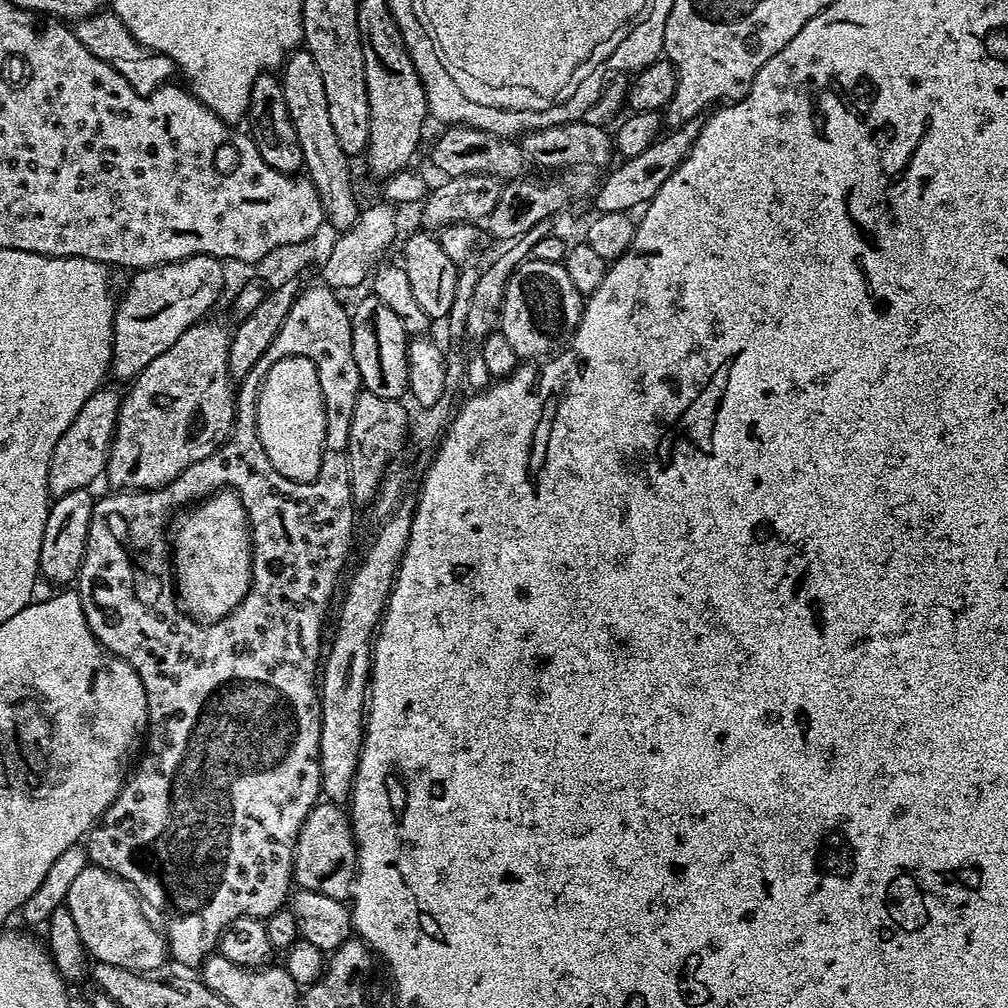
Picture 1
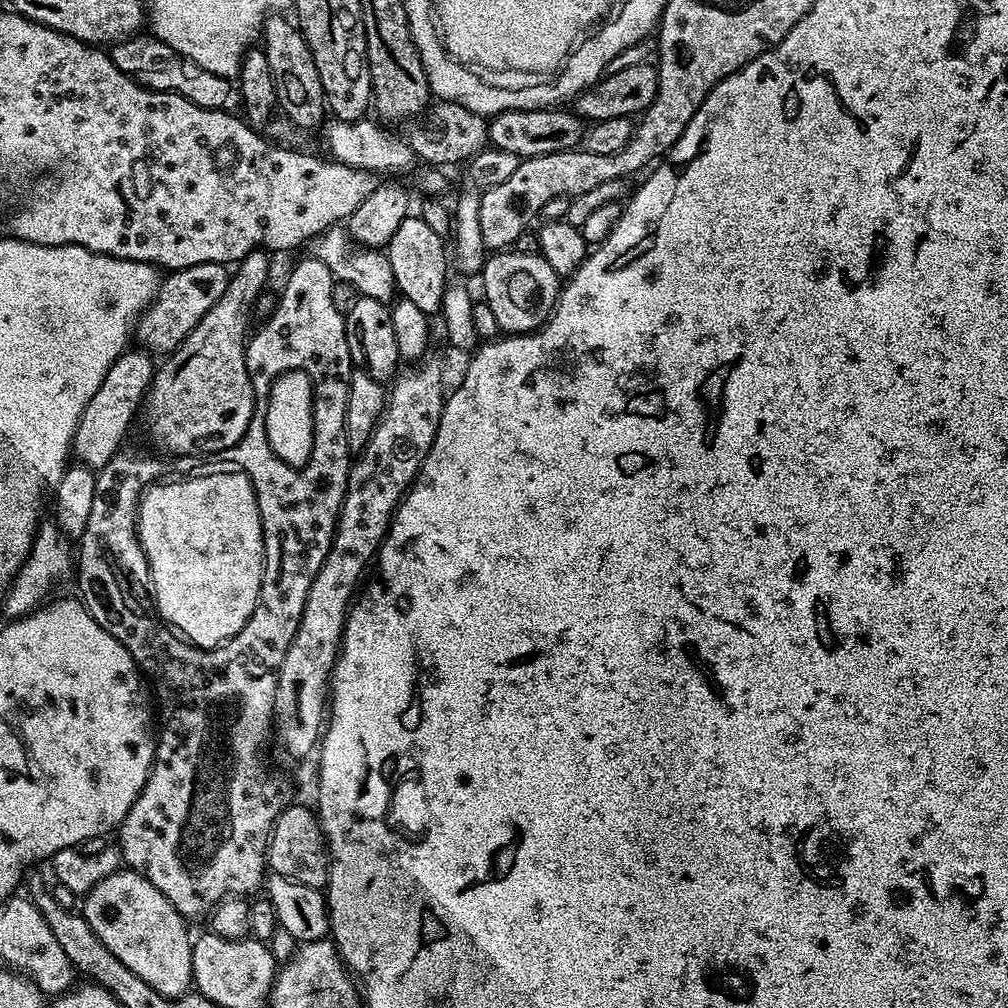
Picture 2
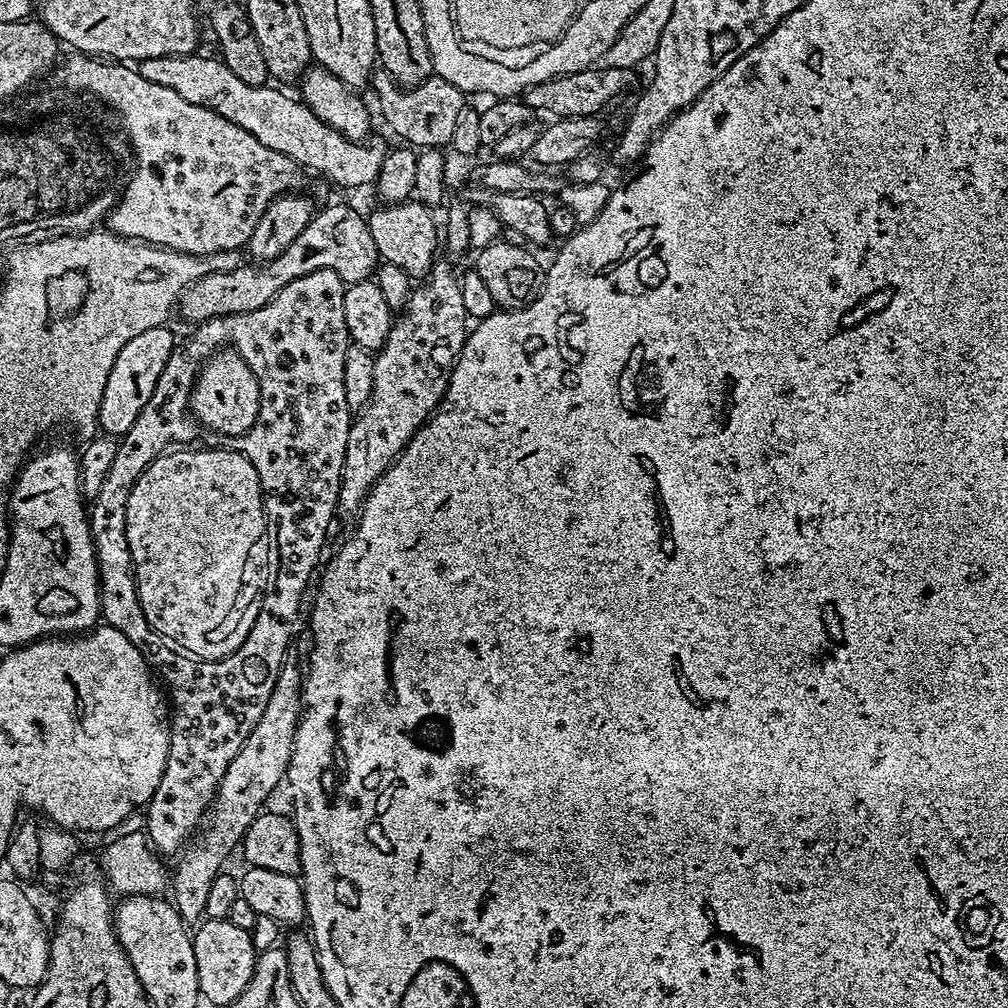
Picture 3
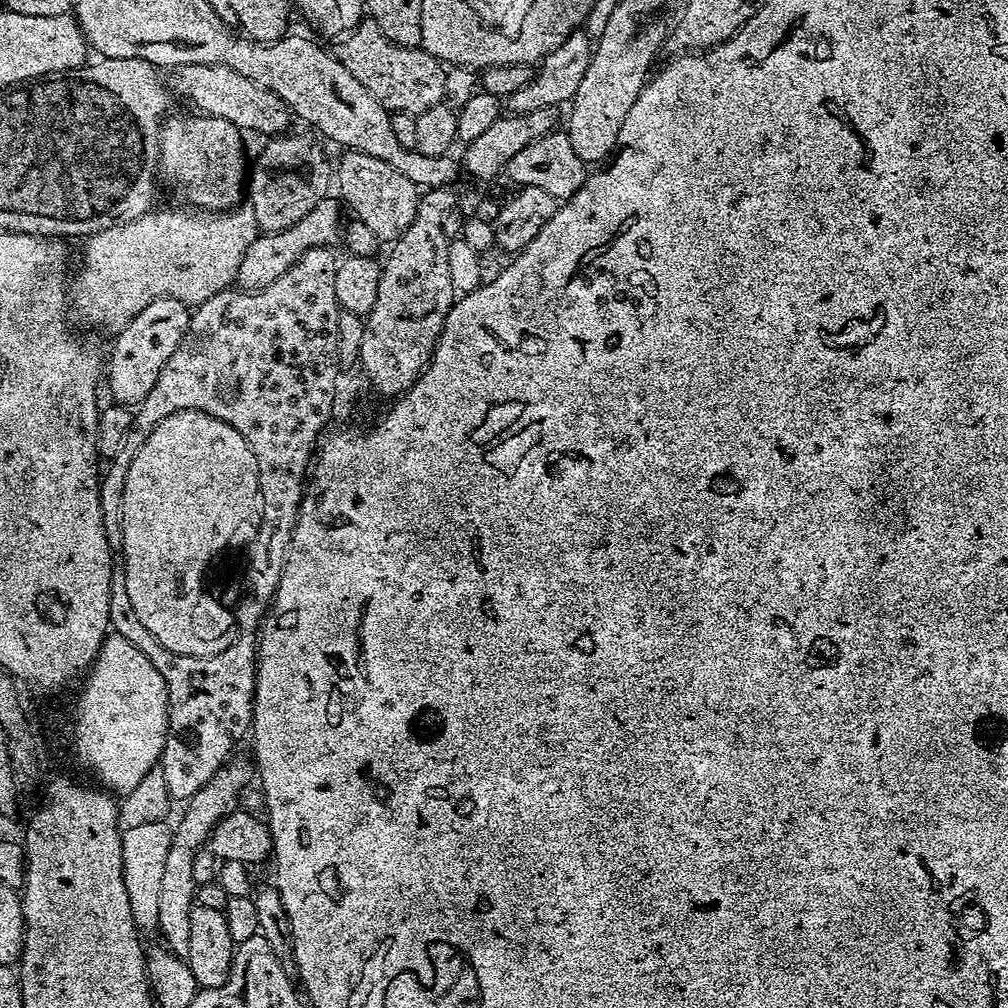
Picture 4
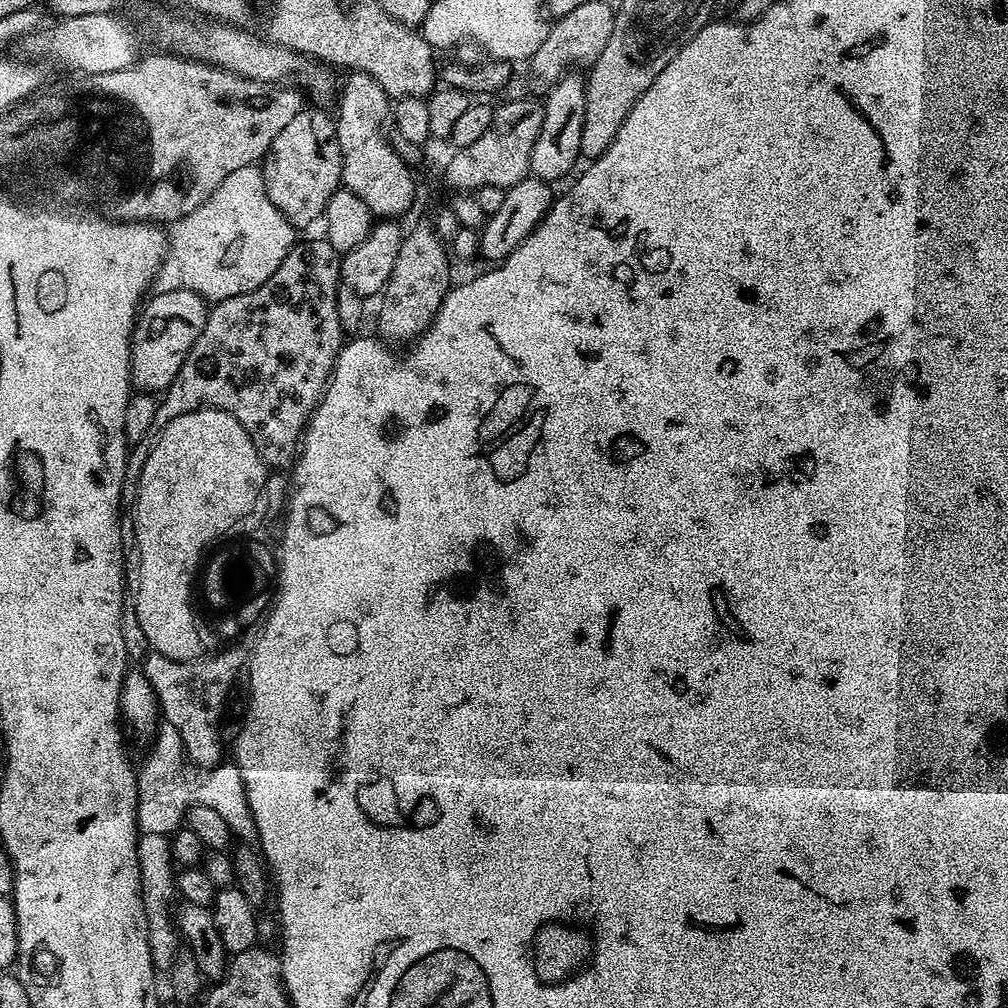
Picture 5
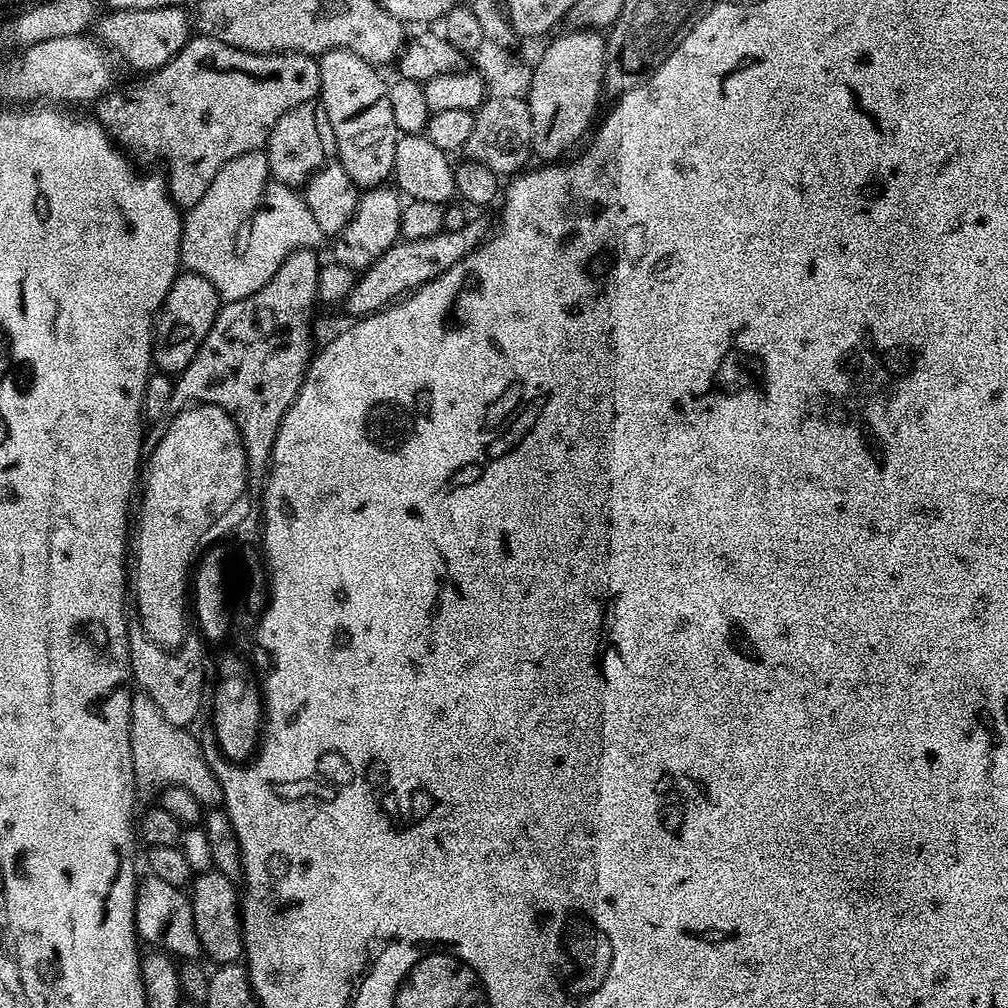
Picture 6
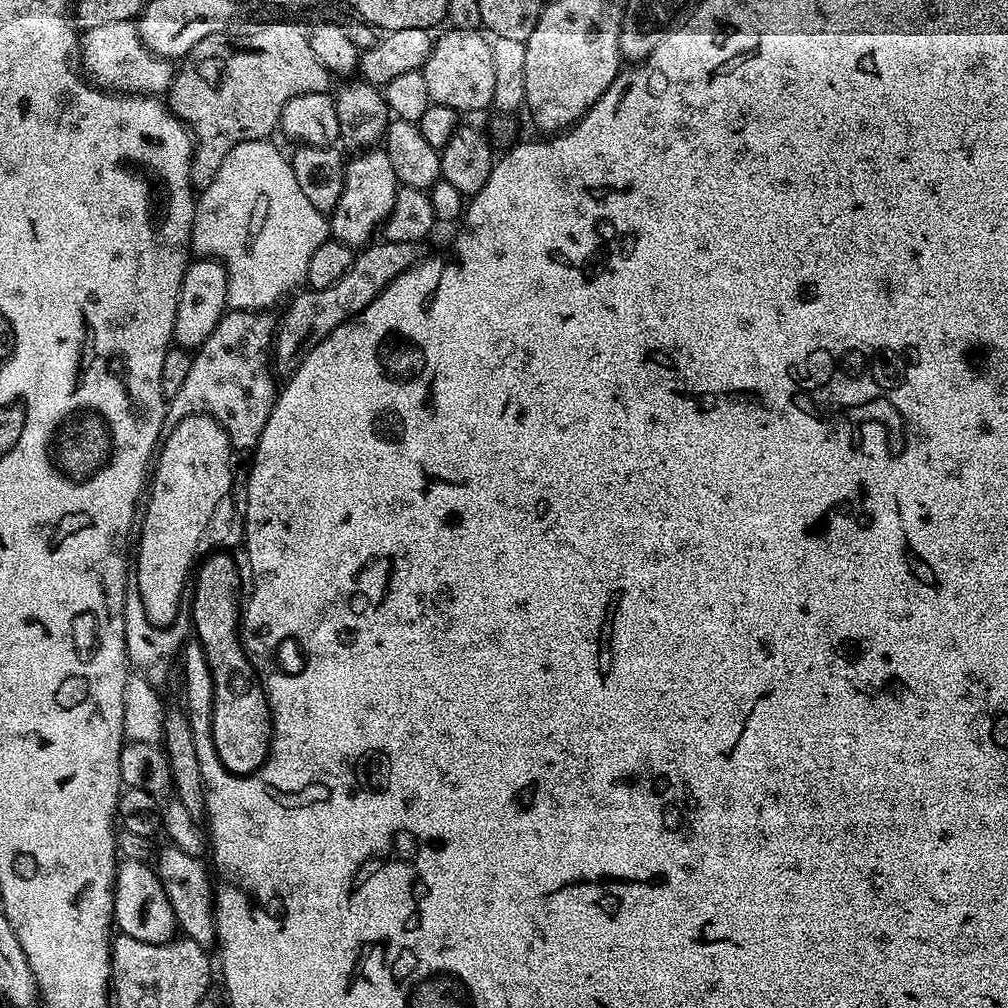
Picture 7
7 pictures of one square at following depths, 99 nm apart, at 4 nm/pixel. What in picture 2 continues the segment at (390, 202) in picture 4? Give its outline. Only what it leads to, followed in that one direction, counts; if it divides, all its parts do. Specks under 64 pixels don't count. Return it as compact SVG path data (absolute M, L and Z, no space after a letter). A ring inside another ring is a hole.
M412 214L402 222L402 226L398 226L398 230L394 230L394 238L390 238L386 246L397 293L403 299L414 302L418 310L429 314L441 311L444 287L450 275L450 256L447 251L444 253L444 243L442 237L434 234L434 230L430 230L419 215Z

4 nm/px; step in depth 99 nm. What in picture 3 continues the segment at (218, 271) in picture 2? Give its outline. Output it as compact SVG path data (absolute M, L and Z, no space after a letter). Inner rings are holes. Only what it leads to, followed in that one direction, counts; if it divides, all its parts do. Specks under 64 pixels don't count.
M282 250L282 254L278 254L278 258L265 260L252 266L256 268L237 266L231 268L229 272L207 272L205 276L194 281L191 286L180 295L178 312L181 312L186 319L192 320L191 323L193 325L197 325L215 316L231 316L234 312L249 312L250 310L258 310L262 306L266 306L284 289L283 254L286 254L286 250Z

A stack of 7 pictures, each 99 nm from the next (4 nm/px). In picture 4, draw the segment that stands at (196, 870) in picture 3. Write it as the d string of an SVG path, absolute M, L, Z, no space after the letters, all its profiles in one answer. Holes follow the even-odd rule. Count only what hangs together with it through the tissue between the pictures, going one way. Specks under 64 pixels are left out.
M233 759L231 762L225 764L224 767L221 768L219 772L216 772L214 774L214 778L210 782L206 782L206 786L202 786L202 790L198 790L198 794L194 794L192 796L192 799L187 801L185 808L188 808L188 809L185 810L184 817L181 818L177 828L174 828L173 832L172 832L170 852L169 852L169 857L168 857L167 863L166 863L166 875L165 875L165 879L164 879L165 896L163 898L162 905L160 907L159 931L160 931L160 934L163 934L163 936L166 938L167 944L165 944L165 945L167 946L167 949L170 952L172 952L173 954L175 954L176 956L178 956L180 959L187 959L187 956L190 952L190 933L191 933L191 929L193 926L193 924L192 924L192 911L196 907L197 889L198 889L198 881L196 882L196 880L194 878L194 868L196 866L196 852L203 846L203 844L205 847L205 844L211 839L211 834L212 834L212 832L215 831L216 825L219 824L220 821L224 819L224 817L230 816L237 811L238 806L236 806L236 803L238 803L240 800L240 791L242 791L243 788L246 787L247 784L251 782L251 780L252 780L252 783L254 780L253 765L251 768L251 766L248 765L246 761L244 761L244 760L236 760L235 761L235 760L236 759Z

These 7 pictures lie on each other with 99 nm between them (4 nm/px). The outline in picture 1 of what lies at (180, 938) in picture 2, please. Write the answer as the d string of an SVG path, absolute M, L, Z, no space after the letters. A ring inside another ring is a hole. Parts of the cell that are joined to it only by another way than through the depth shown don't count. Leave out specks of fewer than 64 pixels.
M89 864L72 881L67 892L64 905L70 910L75 925L78 927L80 940L84 944L87 955L97 963L120 966L122 969L130 969L132 972L145 974L156 972L170 953L167 945L167 937L159 928L154 928L146 913L140 898L131 888L127 881L120 876L114 875L102 867Z

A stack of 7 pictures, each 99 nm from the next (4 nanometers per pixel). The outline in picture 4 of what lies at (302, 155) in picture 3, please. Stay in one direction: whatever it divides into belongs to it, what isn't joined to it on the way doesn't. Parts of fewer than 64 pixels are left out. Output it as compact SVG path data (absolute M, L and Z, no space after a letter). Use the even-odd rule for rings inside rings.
M182 66L167 73L167 83L177 97L189 100L193 109L205 116L226 118L241 131L252 130L265 136L278 136L285 133L292 114L283 101L271 91L257 85L252 80L238 74L233 68L224 66Z

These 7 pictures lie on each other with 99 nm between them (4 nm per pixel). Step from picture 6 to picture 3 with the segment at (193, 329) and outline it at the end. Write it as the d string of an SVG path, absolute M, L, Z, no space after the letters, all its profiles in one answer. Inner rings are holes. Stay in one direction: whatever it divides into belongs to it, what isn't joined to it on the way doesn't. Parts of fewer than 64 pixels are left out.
M168 326L142 330L135 338L130 338L122 350L118 350L110 378L106 378L106 390L102 390L98 428L103 435L119 438L128 433L130 426L134 426L134 418L138 418L138 414L142 414L142 406L150 402L150 394L154 394L154 386L158 386L158 377L172 351L174 343L172 344L172 332Z

